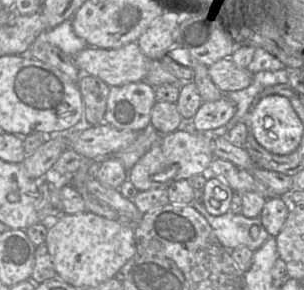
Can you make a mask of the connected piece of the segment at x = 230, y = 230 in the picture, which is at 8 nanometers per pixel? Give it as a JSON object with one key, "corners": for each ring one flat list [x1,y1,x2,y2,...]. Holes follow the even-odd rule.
{"corners":[[196,200,191,202,191,206,206,218,220,243,228,250,245,246,254,252,270,237,260,217,247,218,231,211,221,216,214,216,207,211,204,203,199,203],[253,225,259,227,259,236,255,239,250,236,250,228]]}

